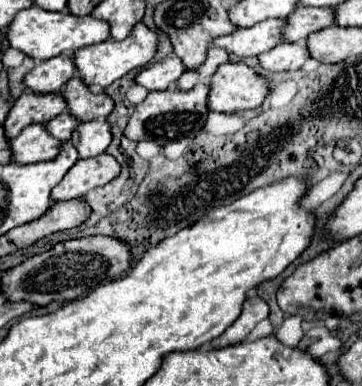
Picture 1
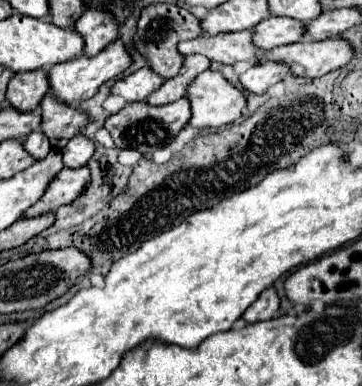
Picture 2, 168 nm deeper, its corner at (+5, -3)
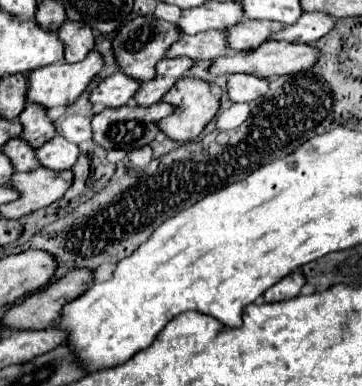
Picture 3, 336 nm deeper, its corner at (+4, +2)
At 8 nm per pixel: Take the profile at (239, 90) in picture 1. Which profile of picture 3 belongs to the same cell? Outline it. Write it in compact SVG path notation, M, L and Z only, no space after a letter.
M197 78L177 80L161 100L175 106L173 114L159 120L159 130L175 142L195 140L219 110L219 100L209 92L209 84Z

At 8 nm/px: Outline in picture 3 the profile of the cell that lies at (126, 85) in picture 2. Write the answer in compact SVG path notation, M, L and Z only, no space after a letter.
M115 72L105 80L101 80L97 88L91 90L89 102L95 106L119 108L129 104L129 98L133 98L137 90L139 90L139 84L135 84L135 80L131 80L129 76L123 76L123 72Z

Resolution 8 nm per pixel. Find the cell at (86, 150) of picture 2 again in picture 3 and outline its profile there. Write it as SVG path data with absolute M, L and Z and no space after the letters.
M55 136L53 140L49 140L41 148L37 148L35 156L43 168L61 172L61 170L69 170L75 164L75 160L79 156L79 148L77 148L77 144L61 138L61 136Z

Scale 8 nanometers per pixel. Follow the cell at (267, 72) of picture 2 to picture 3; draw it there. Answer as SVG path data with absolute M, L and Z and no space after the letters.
M231 74L227 78L227 96L231 102L251 102L267 92L267 80L251 74Z

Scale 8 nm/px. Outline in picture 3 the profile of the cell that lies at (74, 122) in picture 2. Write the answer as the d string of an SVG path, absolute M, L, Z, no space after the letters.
M33 104L25 106L25 110L19 114L19 122L23 126L19 138L25 140L31 148L39 148L55 136L53 122L45 116L45 110L35 108Z

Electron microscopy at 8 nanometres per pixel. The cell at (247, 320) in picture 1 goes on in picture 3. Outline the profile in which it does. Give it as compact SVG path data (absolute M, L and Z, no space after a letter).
M297 270L291 276L285 276L283 280L279 280L279 284L271 286L263 294L263 300L265 302L281 302L281 300L287 300L287 298L295 298L301 292L303 284L305 284L305 276L303 276L301 270Z

